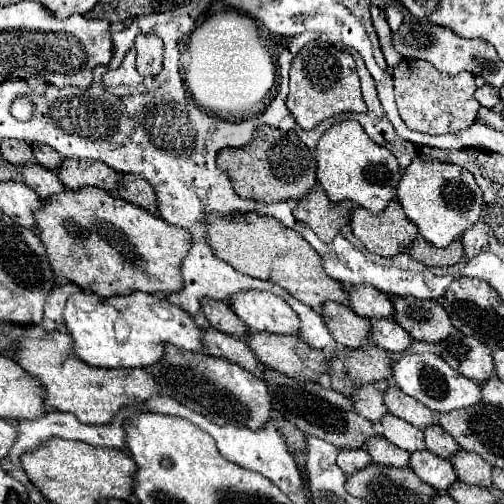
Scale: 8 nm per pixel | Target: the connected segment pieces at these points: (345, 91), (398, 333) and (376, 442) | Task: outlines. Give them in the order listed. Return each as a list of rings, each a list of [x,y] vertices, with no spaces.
[[[310,42],[306,48],[298,52],[298,56],[292,62],[290,94],[286,98],[286,106],[302,130],[312,130],[322,120],[334,114],[364,112],[366,104],[362,100],[354,58],[348,52],[336,50],[330,44]]]
[[[370,320],[372,322],[372,334],[370,340],[388,350],[388,352],[404,352],[412,344],[412,336],[396,322],[396,320]]]
[[[384,436],[370,438],[366,444],[368,444],[366,450],[370,452],[376,464],[394,466],[394,468],[406,468],[410,464],[410,454],[406,450],[400,450],[398,446],[392,446]]]

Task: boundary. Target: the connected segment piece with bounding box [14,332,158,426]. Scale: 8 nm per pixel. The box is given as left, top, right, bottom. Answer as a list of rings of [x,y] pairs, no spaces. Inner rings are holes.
[[[48,332],[42,340],[22,338],[14,358],[26,372],[40,378],[46,388],[48,408],[70,412],[84,424],[110,424],[120,408],[144,402],[158,394],[154,376],[142,368],[92,368],[80,362],[72,352],[72,338],[64,332]]]

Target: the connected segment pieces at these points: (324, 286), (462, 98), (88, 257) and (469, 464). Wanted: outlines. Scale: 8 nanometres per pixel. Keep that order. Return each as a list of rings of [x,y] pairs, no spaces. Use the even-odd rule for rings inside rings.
[[[256,214],[244,216],[208,216],[208,244],[212,246],[214,254],[228,262],[234,270],[248,274],[252,278],[262,278],[284,286],[296,300],[314,308],[316,312],[322,310],[326,302],[340,302],[348,304],[348,292],[338,280],[332,280],[322,264],[320,256],[312,246],[292,228],[276,222],[274,218],[264,218]]]
[[[402,60],[394,66],[392,78],[398,112],[408,128],[426,134],[448,134],[462,132],[476,120],[480,104],[474,98],[476,84],[470,72],[448,76],[432,68],[426,60]]]
[[[82,188],[78,192],[66,190],[58,196],[52,196],[34,216],[54,274],[58,278],[78,284],[86,292],[94,292],[98,296],[124,296],[140,290],[146,294],[160,292],[168,296],[182,288],[180,266],[190,252],[192,234],[184,228],[164,222],[156,214],[150,214],[122,198],[114,198],[100,188]]]
[[[460,450],[456,456],[450,458],[450,462],[458,474],[458,480],[480,488],[494,488],[492,466],[486,460],[482,460],[478,454]]]

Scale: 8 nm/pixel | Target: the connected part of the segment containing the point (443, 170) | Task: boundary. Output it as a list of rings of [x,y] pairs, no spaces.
[[[414,160],[398,184],[398,202],[406,216],[418,226],[418,232],[436,248],[446,248],[452,240],[460,238],[464,230],[472,228],[482,212],[484,198],[474,176],[446,162],[422,162]]]

